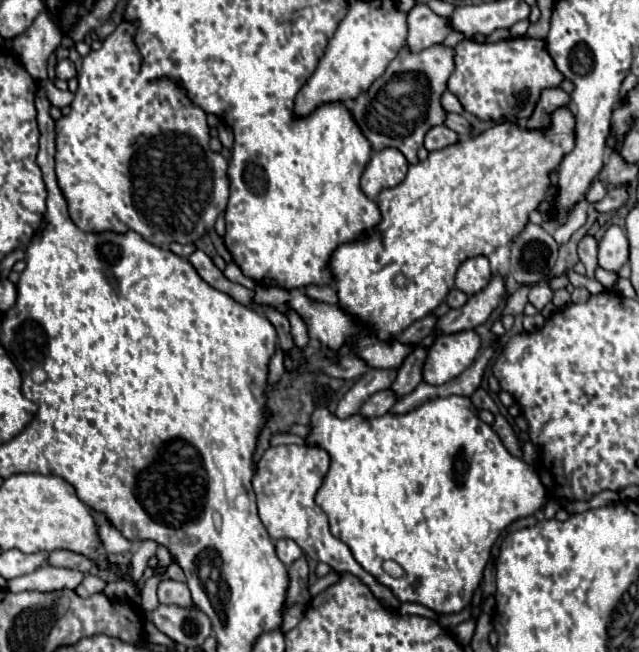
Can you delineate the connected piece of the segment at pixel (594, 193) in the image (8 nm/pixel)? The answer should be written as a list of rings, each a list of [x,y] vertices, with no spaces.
[[[595,181],[591,185],[591,189],[587,191],[585,199],[587,199],[587,203],[597,203],[597,201],[601,201],[605,197],[605,193],[607,193],[607,187],[601,181]]]

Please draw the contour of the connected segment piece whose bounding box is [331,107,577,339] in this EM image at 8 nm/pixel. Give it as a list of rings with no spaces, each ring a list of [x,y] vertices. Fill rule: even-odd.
[[[559,107],[551,113],[549,129],[521,129],[517,123],[499,123],[483,131],[475,139],[459,141],[439,151],[431,151],[425,161],[409,165],[403,183],[379,193],[381,223],[363,241],[339,245],[331,257],[341,305],[359,321],[371,325],[379,339],[389,339],[405,331],[417,319],[429,315],[453,287],[457,267],[475,255],[491,255],[497,247],[513,241],[527,225],[529,215],[545,197],[549,177],[559,167],[561,159],[575,145],[577,119],[569,107]],[[403,273],[409,283],[395,287],[393,279]]]

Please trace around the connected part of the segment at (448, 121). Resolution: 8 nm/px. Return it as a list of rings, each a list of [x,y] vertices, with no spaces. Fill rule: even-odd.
[[[447,113],[447,117],[445,117],[445,127],[453,129],[455,133],[459,133],[459,135],[463,135],[463,137],[467,137],[467,135],[471,133],[469,121],[467,121],[463,115],[455,115],[455,113]]]

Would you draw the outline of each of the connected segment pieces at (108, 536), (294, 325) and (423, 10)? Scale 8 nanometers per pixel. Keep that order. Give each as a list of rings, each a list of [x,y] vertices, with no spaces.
[[[93,511],[93,517],[95,517],[95,521],[97,521],[99,537],[101,537],[103,549],[105,549],[107,553],[123,553],[123,551],[131,549],[131,543],[105,519],[103,513]]]
[[[288,311],[286,313],[287,318],[289,319],[290,326],[291,326],[291,333],[295,342],[299,347],[306,347],[310,341],[307,325],[297,313],[294,311]]]
[[[415,5],[407,13],[407,39],[405,45],[411,53],[419,53],[427,47],[433,47],[441,43],[449,35],[449,25],[447,19],[437,17],[427,5]]]

